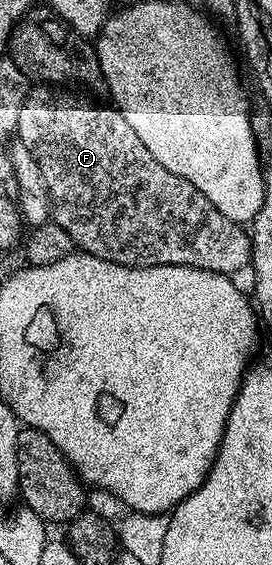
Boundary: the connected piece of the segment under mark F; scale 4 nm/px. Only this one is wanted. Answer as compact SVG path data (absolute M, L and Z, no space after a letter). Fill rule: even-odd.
M37 84L30 89L23 109L19 111L16 137L20 145L25 146L27 152L31 152L31 156L35 156L35 164L39 164L39 172L43 172L43 180L47 184L47 192L51 200L52 221L57 222L58 226L67 232L78 251L94 254L103 260L111 260L115 264L124 266L190 266L230 276L236 275L236 270L241 270L244 266L246 269L250 265L253 257L253 240L250 231L240 222L227 220L227 216L223 216L223 212L219 212L219 208L215 208L215 204L211 204L211 200L207 200L207 196L203 196L203 192L199 192L195 184L183 180L183 176L175 176L175 172L167 172L167 168L163 168L163 164L159 164L159 160L155 160L155 156L147 152L143 140L135 136L131 124L123 120L123 116L117 109L109 104L92 106L89 102L80 102L79 99L72 98L69 94L60 94L57 90L60 89L49 84Z

